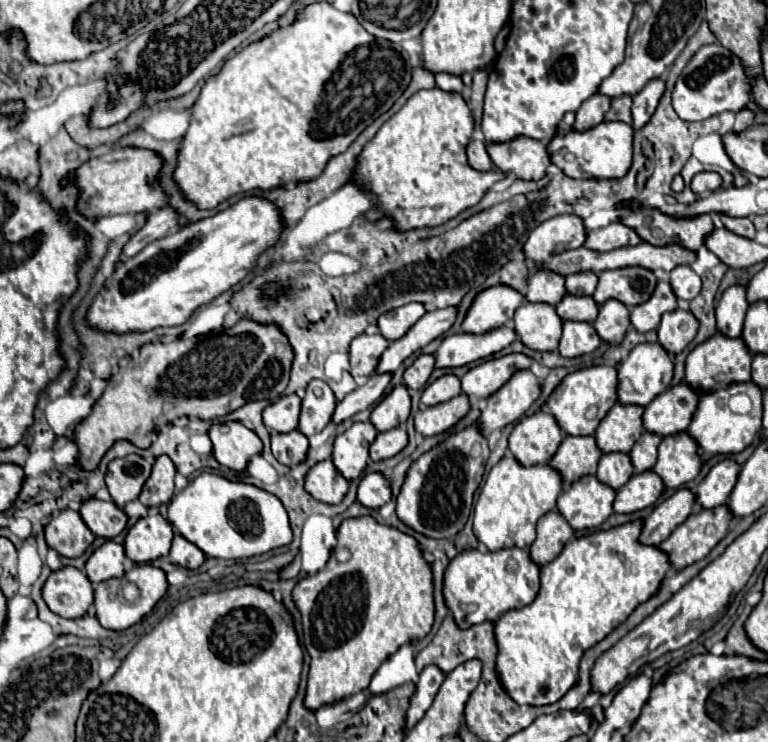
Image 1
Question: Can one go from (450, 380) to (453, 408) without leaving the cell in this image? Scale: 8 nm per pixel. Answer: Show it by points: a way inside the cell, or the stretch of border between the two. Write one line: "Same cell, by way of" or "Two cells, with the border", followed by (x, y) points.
Two cells, with the border (423, 406), (434, 406), (438, 403), (446, 402), (448, 401), (448, 399), (453, 399), (454, 397), (456, 397), (456, 395), (459, 395), (462, 392)

